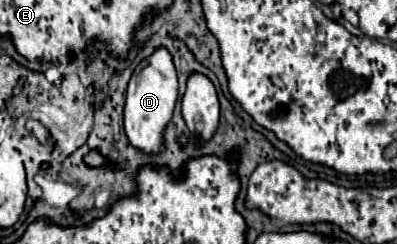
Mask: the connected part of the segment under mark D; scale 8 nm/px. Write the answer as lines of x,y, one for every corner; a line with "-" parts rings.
160,46
148,56
146,66
136,68
132,72
132,78
128,84
128,96
126,96
126,108
124,108
124,130
130,144
134,144
144,152
160,152
162,132
172,118
176,100
178,100
178,76
172,62
172,54
168,52
168,48

